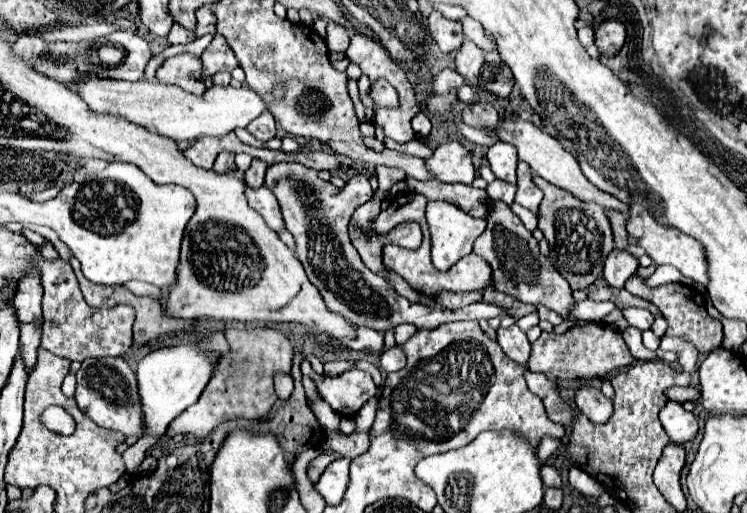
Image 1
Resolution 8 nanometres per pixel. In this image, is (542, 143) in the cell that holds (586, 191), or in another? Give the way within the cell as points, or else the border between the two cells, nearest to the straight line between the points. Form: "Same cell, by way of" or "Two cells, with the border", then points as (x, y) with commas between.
Same cell, by way of (560, 168)

